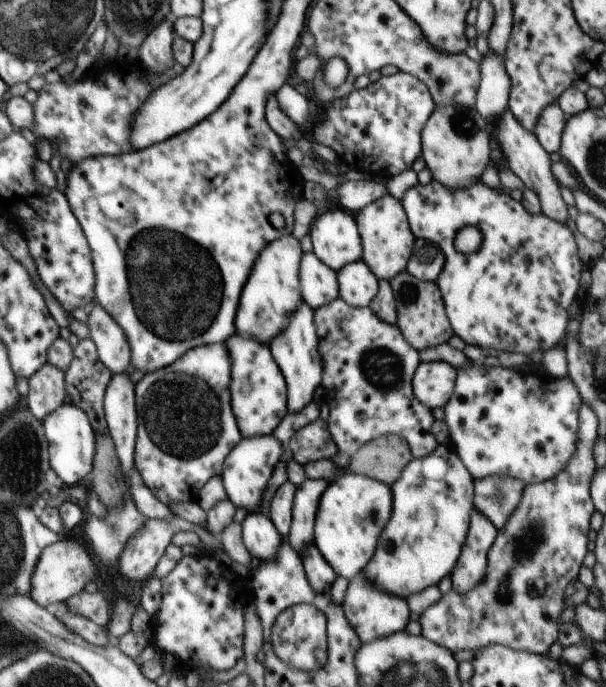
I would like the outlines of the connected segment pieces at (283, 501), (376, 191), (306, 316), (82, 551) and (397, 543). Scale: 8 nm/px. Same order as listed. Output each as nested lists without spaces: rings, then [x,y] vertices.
[[[288,480],[278,487],[270,501],[268,515],[284,540],[286,540],[292,524],[292,507],[297,488],[292,481]]]
[[[368,180],[346,181],[341,184],[337,194],[339,196],[338,207],[352,214],[383,196],[390,195],[384,184]]]
[[[303,300],[289,318],[288,326],[270,344],[272,356],[287,382],[287,412],[299,413],[314,398],[316,388],[322,385],[323,360],[319,353],[319,338],[313,321],[313,309]]]
[[[78,538],[59,540],[43,550],[40,562],[33,575],[33,590],[30,598],[40,606],[55,605],[60,601],[67,601],[75,594],[84,592],[88,582],[96,580],[96,561],[90,548]]]
[[[438,444],[430,456],[412,459],[400,478],[390,485],[392,514],[363,576],[379,591],[405,599],[450,576],[475,510],[474,481],[451,446]]]

